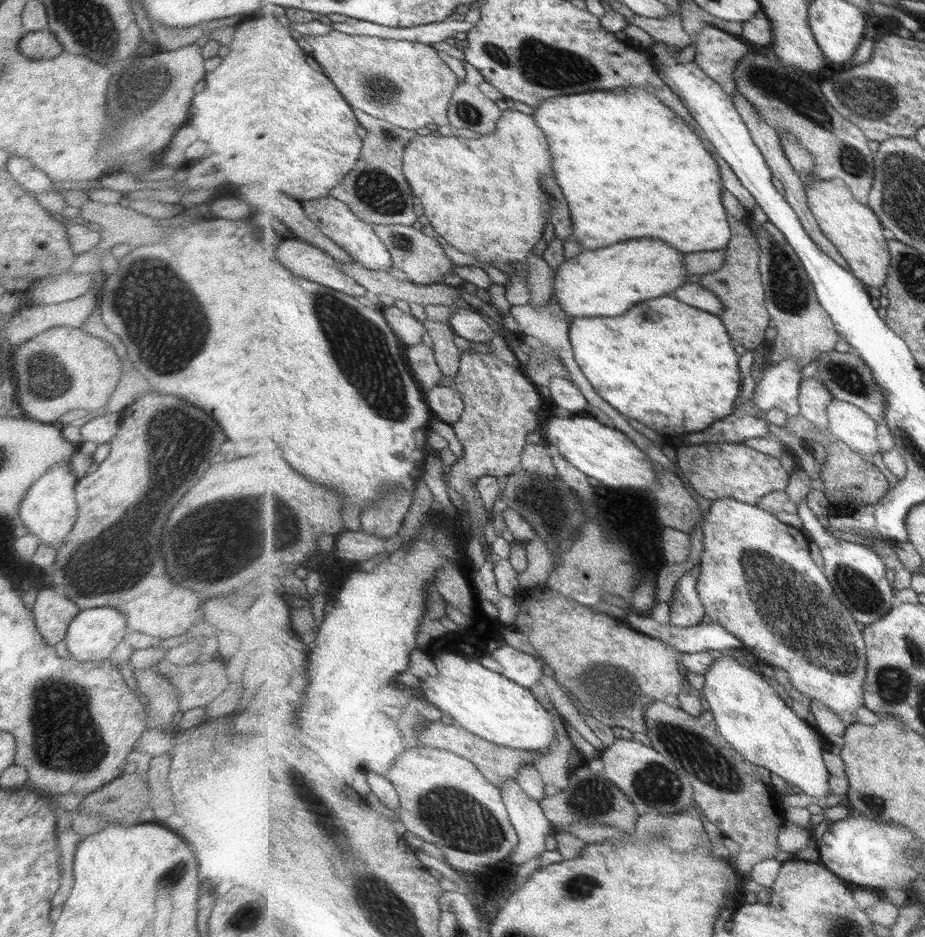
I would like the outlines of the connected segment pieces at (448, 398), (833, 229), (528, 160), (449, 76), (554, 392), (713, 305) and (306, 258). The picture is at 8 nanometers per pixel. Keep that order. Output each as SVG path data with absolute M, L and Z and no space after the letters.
M436 386L429 392L428 404L433 414L452 425L459 422L465 404L457 388Z
M817 178L816 182L806 186L806 191L809 198L807 202L822 232L840 250L853 274L869 288L879 289L885 285L890 273L892 254L878 213L869 205L861 204L841 179Z
M505 109L503 114L491 134L472 139L455 135L417 135L405 149L404 174L414 196L423 203L424 216L433 230L458 251L473 256L483 266L497 266L497 263L521 265L541 242L545 226L553 216L553 206L541 190L541 178L553 176L547 135L538 125L535 114L527 115L511 109Z
M332 29L325 35L304 35L302 42L311 50L311 54L323 65L327 76L347 96L347 102L363 112L386 120L395 126L400 126L405 130L419 130L429 124L438 126L448 126L448 108L459 80L453 68L441 60L437 50L421 42L411 42L407 40L383 40L373 36L359 36L345 34L344 32Z
M554 376L549 384L549 389L550 397L557 408L560 410L567 408L573 412L573 415L585 414L579 410L585 410L589 406L588 400L571 379Z
M687 282L672 294L677 300L681 300L689 306L695 306L699 310L715 314L715 316L721 317L726 312L726 308L723 306L723 302L717 298L717 294L705 288L700 282Z
M286 235L279 250L279 258L283 264L287 264L287 268L291 268L291 272L303 278L363 300L364 294L367 294L368 290L346 273L338 260L308 242Z

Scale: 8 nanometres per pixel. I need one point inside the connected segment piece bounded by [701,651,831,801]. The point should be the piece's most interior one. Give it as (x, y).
(749, 713)

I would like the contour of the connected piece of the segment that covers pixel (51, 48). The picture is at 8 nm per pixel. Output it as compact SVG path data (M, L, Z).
M48 29L37 32L27 32L14 44L19 54L29 60L55 58L63 52L62 46L57 42L55 35Z

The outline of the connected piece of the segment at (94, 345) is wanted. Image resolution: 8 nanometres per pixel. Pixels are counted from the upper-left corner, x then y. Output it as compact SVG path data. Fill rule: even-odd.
M66 326L49 328L19 344L13 362L19 406L25 418L41 423L55 422L62 414L76 408L92 412L103 408L122 374L121 360L107 341Z

